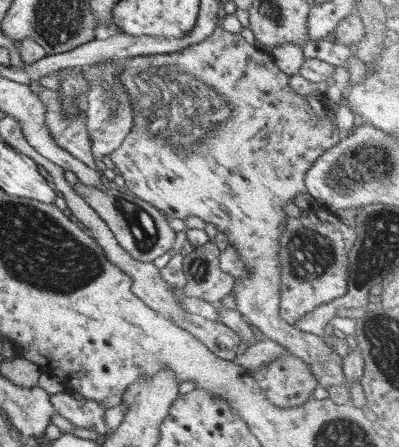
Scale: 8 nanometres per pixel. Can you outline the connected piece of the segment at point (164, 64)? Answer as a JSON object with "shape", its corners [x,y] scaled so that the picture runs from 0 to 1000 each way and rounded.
{"shape":[[[554,58],[544,60],[526,81],[514,89],[501,89],[496,96],[471,101],[454,107],[449,114],[436,114],[421,121],[388,121],[361,125],[328,125],[306,136],[303,152],[293,177],[323,210],[323,226],[333,248],[333,280],[326,284],[323,298],[308,309],[301,327],[291,336],[273,342],[273,356],[286,365],[286,371],[301,383],[301,394],[311,400],[311,423],[331,432],[341,443],[366,450],[386,465],[393,465],[421,488],[441,488],[459,492],[466,483],[496,483],[514,499],[534,501],[541,517],[561,523],[571,548],[586,553],[591,575],[622,597],[619,613],[609,620],[591,620],[591,631],[602,633],[586,649],[589,694],[602,705],[622,711],[622,718],[637,727],[662,756],[692,763],[714,776],[714,783],[727,792],[744,796],[757,810],[772,817],[777,834],[787,839],[787,848],[797,852],[797,864],[822,870],[827,864],[865,861],[862,837],[855,828],[855,799],[822,776],[810,763],[807,752],[784,749],[754,738],[742,738],[734,727],[717,725],[699,707],[699,658],[697,644],[702,626],[697,626],[699,600],[692,586],[697,570],[697,535],[707,523],[709,497],[719,490],[712,477],[712,461],[722,452],[734,452],[732,443],[742,434],[764,430],[764,385],[774,371],[830,327],[837,327],[852,311],[852,298],[842,289],[842,275],[825,264],[825,251],[812,244],[802,257],[777,242],[764,226],[762,215],[747,213],[722,195],[724,168],[712,166],[687,141],[672,114],[654,112],[642,103],[617,96],[602,76],[576,76],[564,72]]]}

